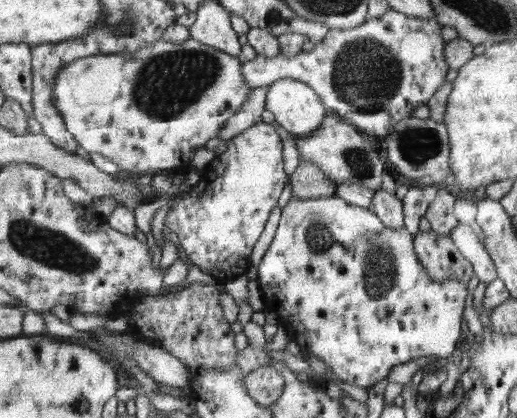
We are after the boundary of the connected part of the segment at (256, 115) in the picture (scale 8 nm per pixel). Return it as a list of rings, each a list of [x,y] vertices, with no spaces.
[[[270,86],[253,89],[243,106],[232,118],[225,122],[224,128],[218,132],[221,140],[231,140],[242,134],[247,128],[263,123],[262,115],[266,110],[267,96]]]

